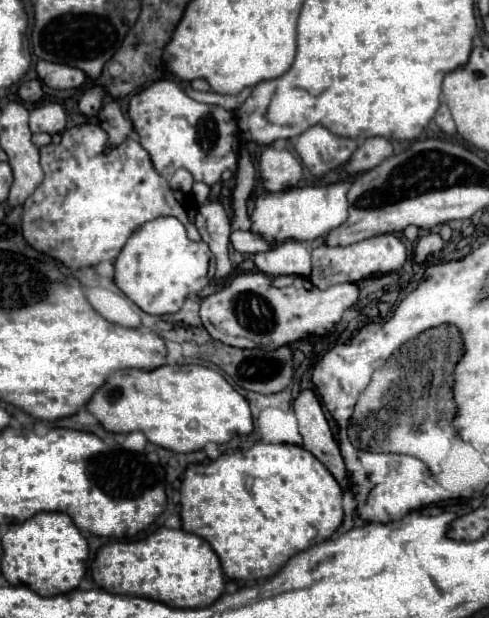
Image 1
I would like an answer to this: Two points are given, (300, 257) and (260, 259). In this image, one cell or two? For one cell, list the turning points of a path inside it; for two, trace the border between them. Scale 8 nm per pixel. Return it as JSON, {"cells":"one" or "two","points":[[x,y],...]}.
{"cells":"one","points":[[297,257],[269,268]]}

